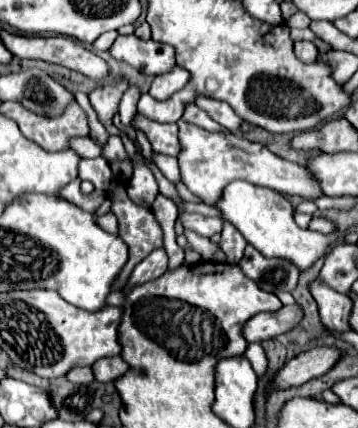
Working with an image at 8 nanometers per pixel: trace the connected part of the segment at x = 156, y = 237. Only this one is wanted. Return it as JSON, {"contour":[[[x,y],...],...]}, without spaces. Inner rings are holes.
{"contour":[[[125,182],[117,184],[117,188],[113,192],[113,206],[111,206],[111,212],[119,220],[119,236],[129,246],[129,262],[125,264],[125,270],[121,272],[121,278],[117,280],[115,290],[127,282],[127,278],[137,262],[141,262],[155,248],[163,246],[163,232],[161,232],[161,226],[157,224],[153,212],[133,204],[129,200],[125,188],[127,188]]]}

